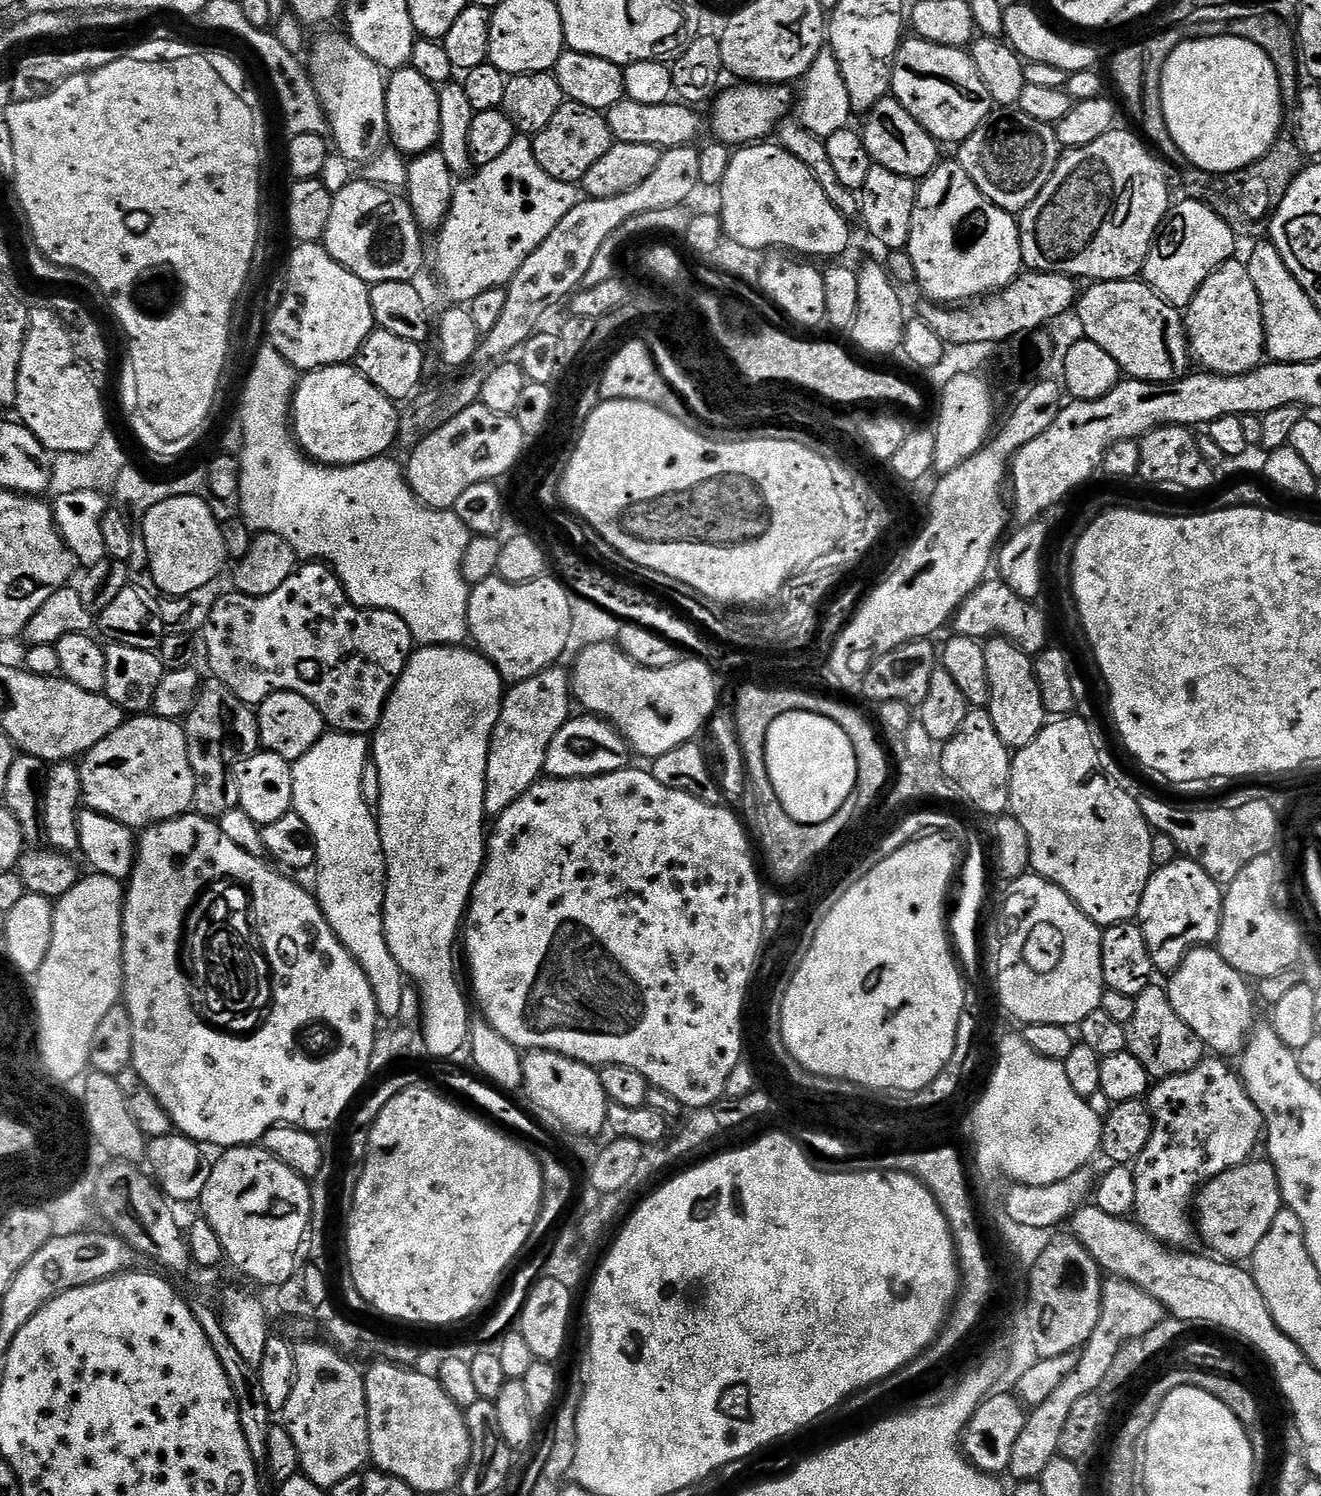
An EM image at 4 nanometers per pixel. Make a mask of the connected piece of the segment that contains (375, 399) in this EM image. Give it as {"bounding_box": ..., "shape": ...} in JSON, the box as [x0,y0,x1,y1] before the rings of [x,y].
{"bounding_box":[290,363,400,464],"shape":[[[351,363],[335,364],[329,368],[315,368],[314,371],[301,375],[296,385],[296,394],[292,397],[292,418],[290,423],[294,429],[296,442],[300,445],[300,451],[305,456],[309,456],[311,460],[317,460],[319,464],[357,464],[358,462],[366,462],[367,460],[379,460],[387,453],[384,451],[391,444],[395,445],[397,443],[400,430],[397,405],[390,398],[386,398],[386,394],[382,394],[382,390],[378,390],[378,386],[370,383]]]}

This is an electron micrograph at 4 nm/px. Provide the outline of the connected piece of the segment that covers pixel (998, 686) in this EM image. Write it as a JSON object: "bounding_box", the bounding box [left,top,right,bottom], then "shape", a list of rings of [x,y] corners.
{"bounding_box":[984,638,1046,750],"shape":[[[1003,638],[989,639],[984,644],[984,653],[992,694],[987,702],[986,711],[994,722],[994,730],[998,730],[998,738],[1002,738],[1002,742],[1010,750],[1030,746],[1030,742],[1038,738],[1046,723],[1046,713],[1042,706],[1042,694],[1038,690],[1033,657],[1024,653],[1011,640]]]}

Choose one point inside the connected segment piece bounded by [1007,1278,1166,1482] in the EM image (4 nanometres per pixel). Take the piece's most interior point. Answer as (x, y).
(1126, 1312)

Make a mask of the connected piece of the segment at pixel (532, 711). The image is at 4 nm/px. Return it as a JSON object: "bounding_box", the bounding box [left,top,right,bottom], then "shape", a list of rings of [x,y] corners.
{"bounding_box":[484,666,574,818],"shape":[[[553,666],[545,670],[542,674],[538,674],[534,678],[524,680],[521,684],[511,685],[504,693],[504,705],[500,707],[500,717],[496,723],[496,728],[492,732],[492,745],[488,751],[488,765],[486,766],[486,806],[484,807],[485,813],[489,817],[496,818],[504,813],[510,805],[515,802],[518,798],[522,798],[522,794],[526,794],[526,790],[530,790],[530,786],[536,783],[537,780],[541,779],[544,763],[546,762],[546,750],[550,746],[550,742],[554,738],[554,734],[558,734],[558,730],[562,730],[562,726],[570,718],[570,713],[574,708],[574,693],[572,691],[572,681],[567,671],[563,672],[560,666]]]}

